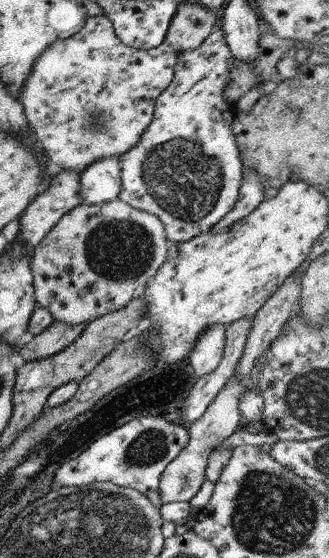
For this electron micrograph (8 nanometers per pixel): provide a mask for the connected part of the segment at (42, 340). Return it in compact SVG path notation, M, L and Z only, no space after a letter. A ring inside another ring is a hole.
M52 322L40 334L34 335L28 343L18 350L25 362L43 359L59 353L67 347L85 327L85 324L68 326L61 322Z

